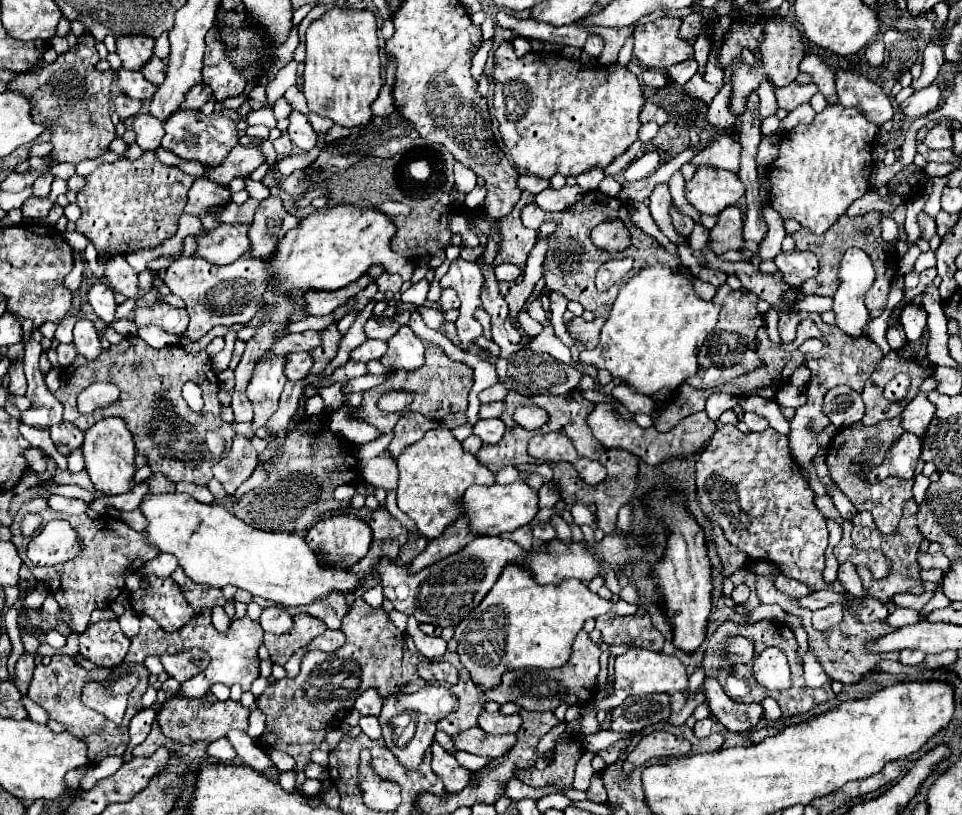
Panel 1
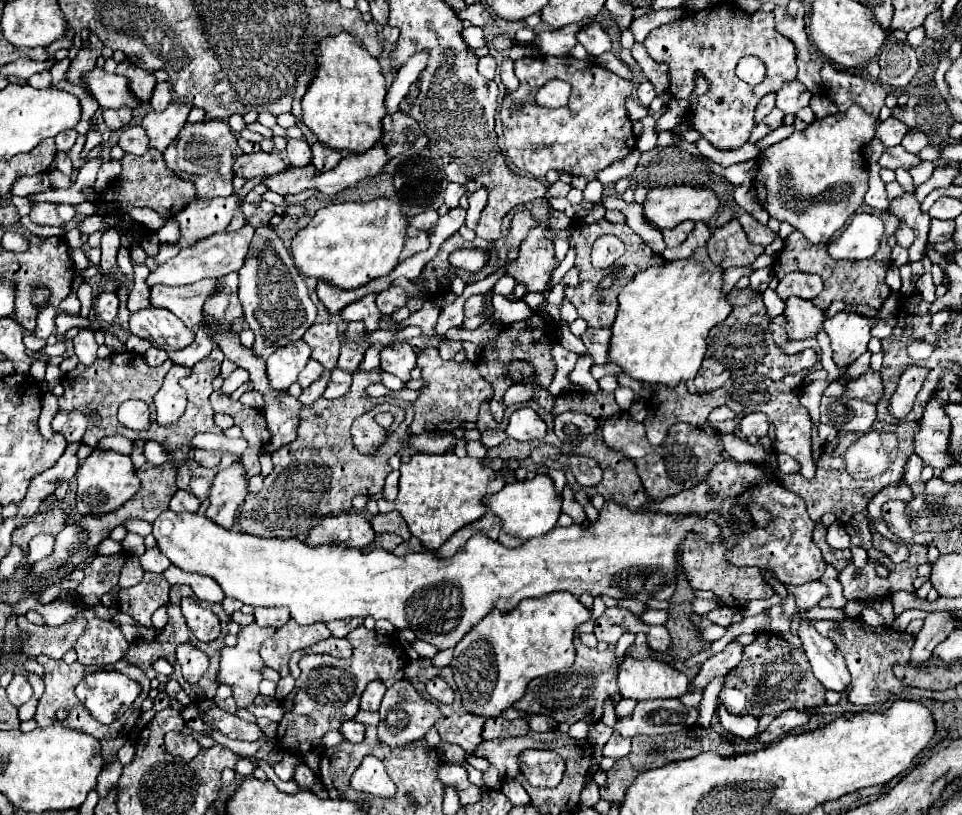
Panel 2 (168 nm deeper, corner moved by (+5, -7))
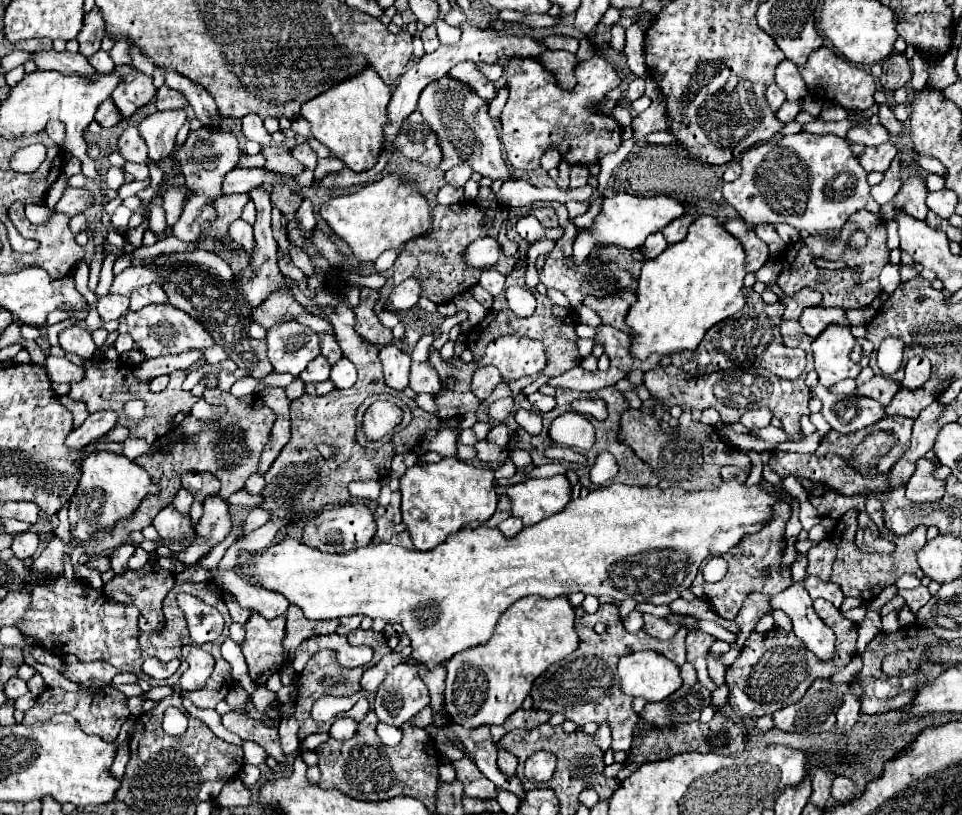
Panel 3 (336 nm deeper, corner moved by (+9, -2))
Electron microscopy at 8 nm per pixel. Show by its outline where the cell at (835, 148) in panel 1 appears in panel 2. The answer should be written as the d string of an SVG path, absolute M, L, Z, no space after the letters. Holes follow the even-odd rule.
M851 106L847 112L837 112L823 120L815 120L807 130L795 130L787 140L765 148L757 158L757 178L753 182L759 204L765 206L771 218L789 222L793 228L797 228L811 244L827 244L831 236L843 228L847 218L863 204L869 176L861 150L875 136L875 122L877 118L867 114L863 108Z

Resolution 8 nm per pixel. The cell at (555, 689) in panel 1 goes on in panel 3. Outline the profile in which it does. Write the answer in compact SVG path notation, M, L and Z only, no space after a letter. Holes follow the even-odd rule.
M613 603L601 605L597 609L597 613L593 613L593 615L583 613L581 607L577 609L575 629L579 633L579 647L569 657L565 657L557 665L551 665L545 673L541 673L535 679L533 689L531 689L531 699L533 699L533 709L541 709L541 711L549 711L549 713L563 713L567 719L569 719L569 711L577 711L577 703L587 703L583 707L583 711L591 711L591 721L597 721L597 723L609 721L611 731L613 731L611 749L613 751L629 751L633 727L637 723L637 713L631 707L633 699L621 691L619 681L615 677L617 661L621 655L629 655L629 653L635 653L641 649L653 649L681 667L687 661L685 659L687 629L681 627L673 639L659 641L659 639L647 637L647 633L643 633L643 631L639 631L637 635L627 633L623 623L611 615L619 615L619 609ZM595 623L607 623L607 633L597 635L593 631Z

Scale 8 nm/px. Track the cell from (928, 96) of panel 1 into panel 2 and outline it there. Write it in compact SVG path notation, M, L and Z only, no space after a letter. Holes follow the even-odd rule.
M889 118L889 120L885 120L885 122L881 122L881 124L877 126L875 138L877 138L885 148L891 148L891 146L897 146L897 144L901 142L901 138L903 138L905 132L907 132L907 126L905 126L905 124L901 124L901 122L895 120L895 118Z

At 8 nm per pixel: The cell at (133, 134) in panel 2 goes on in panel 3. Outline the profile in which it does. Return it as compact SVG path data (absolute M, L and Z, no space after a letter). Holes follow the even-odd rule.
M127 127L119 139L117 139L117 145L119 145L119 153L127 159L127 161L133 161L133 163L145 163L147 161L147 145L143 141L143 137L139 137L139 131L137 127Z

